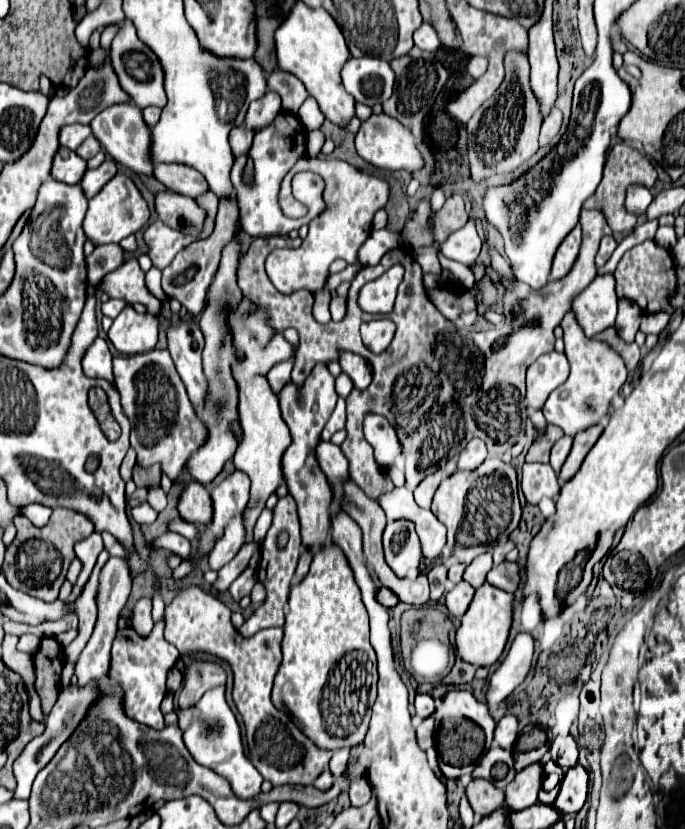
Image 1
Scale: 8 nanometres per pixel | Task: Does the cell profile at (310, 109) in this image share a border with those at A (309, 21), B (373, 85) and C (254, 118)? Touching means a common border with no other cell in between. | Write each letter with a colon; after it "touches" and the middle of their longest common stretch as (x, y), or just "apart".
A: touches (318, 105)
B: apart
C: apart

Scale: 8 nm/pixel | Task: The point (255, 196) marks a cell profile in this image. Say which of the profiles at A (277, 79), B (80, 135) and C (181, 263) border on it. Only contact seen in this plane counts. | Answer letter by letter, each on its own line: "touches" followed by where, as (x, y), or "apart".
A: touches (289, 111)
B: apart
C: touches (238, 212)

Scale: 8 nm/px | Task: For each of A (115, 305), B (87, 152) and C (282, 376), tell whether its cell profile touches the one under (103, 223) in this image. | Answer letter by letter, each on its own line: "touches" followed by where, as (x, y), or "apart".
A: apart
B: apart
C: apart

